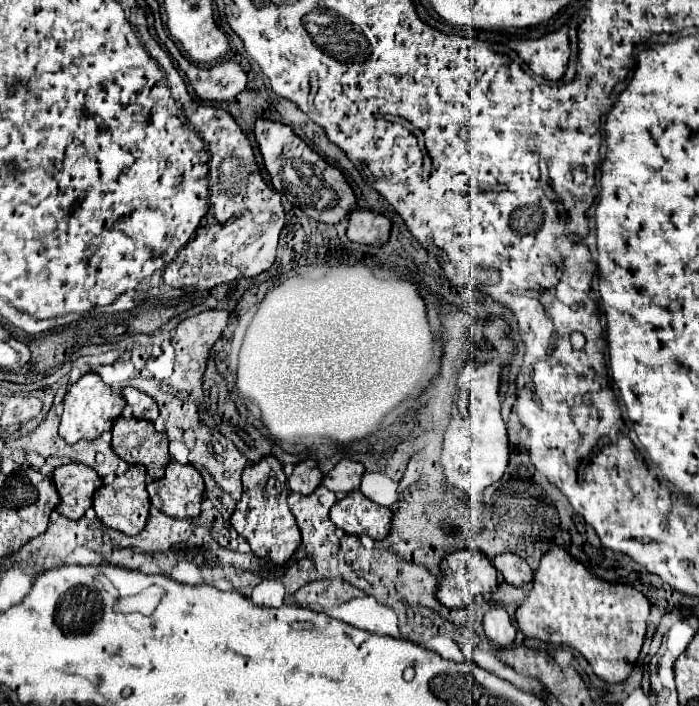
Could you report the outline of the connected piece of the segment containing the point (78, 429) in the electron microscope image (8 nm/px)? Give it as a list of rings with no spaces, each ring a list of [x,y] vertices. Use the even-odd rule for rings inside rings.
[[[85,373],[77,383],[71,385],[71,389],[65,395],[59,435],[67,443],[77,443],[81,439],[89,439],[89,441],[97,439],[103,431],[111,431],[111,425],[121,415],[123,407],[125,407],[125,399],[119,393],[113,393],[113,389],[107,387],[97,373]]]

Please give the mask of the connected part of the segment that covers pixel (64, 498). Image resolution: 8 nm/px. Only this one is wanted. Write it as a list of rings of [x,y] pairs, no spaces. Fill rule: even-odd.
[[[69,463],[53,471],[53,483],[61,497],[57,511],[67,519],[81,519],[91,507],[93,493],[103,485],[101,477],[87,465]]]

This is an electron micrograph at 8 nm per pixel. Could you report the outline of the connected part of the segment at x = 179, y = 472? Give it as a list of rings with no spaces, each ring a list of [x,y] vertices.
[[[171,461],[165,477],[147,485],[151,505],[161,513],[177,519],[193,519],[201,513],[201,495],[205,491],[203,477],[193,465]]]

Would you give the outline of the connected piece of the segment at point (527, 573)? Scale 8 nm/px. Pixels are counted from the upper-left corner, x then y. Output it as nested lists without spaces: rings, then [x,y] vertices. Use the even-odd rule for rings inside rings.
[[[501,553],[493,559],[495,569],[503,575],[509,585],[523,587],[533,581],[533,569],[515,553]]]

